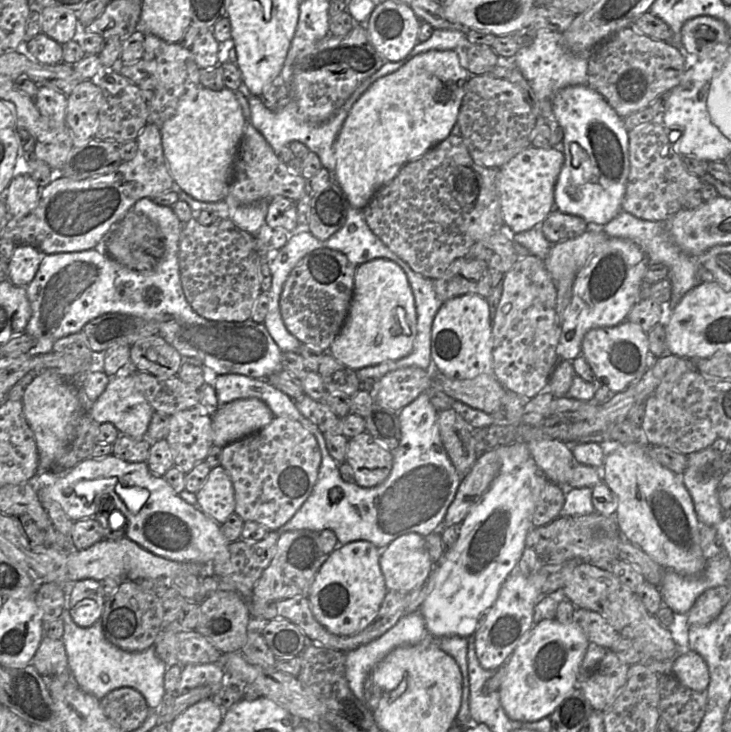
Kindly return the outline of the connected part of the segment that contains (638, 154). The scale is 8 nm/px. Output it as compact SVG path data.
M663 122L645 123L628 131L629 175L622 211L642 220L666 222L683 208L682 200L689 191L700 191L704 182L687 172L674 149L680 135L681 131L671 131Z

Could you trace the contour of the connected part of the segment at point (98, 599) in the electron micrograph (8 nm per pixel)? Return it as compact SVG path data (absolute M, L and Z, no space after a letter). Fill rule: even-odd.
M82 579L68 589L66 609L78 626L90 627L97 620L101 620L105 601L100 581Z

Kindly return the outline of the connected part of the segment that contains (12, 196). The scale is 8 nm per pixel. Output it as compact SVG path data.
M30 174L13 176L5 190L5 202L14 218L22 218L38 206L41 187Z

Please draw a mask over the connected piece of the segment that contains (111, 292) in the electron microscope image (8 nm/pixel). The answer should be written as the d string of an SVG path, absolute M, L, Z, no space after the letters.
M144 197L138 200L131 210L146 216L156 225L161 234L164 252L157 259L156 266L151 271L139 272L122 265L102 248L47 254L41 261L34 279L26 287L32 310L26 333L36 340L36 346L28 354L52 352L53 344L58 339L80 332L91 320L107 313L122 313L155 323L159 336L175 348L182 357L199 359L210 376L240 374L256 379L267 379L271 374L284 370L283 352L263 323L256 323L252 319L243 322L213 321L203 318L192 309L184 295L179 271L179 244L183 223L172 207L159 205L152 198Z

